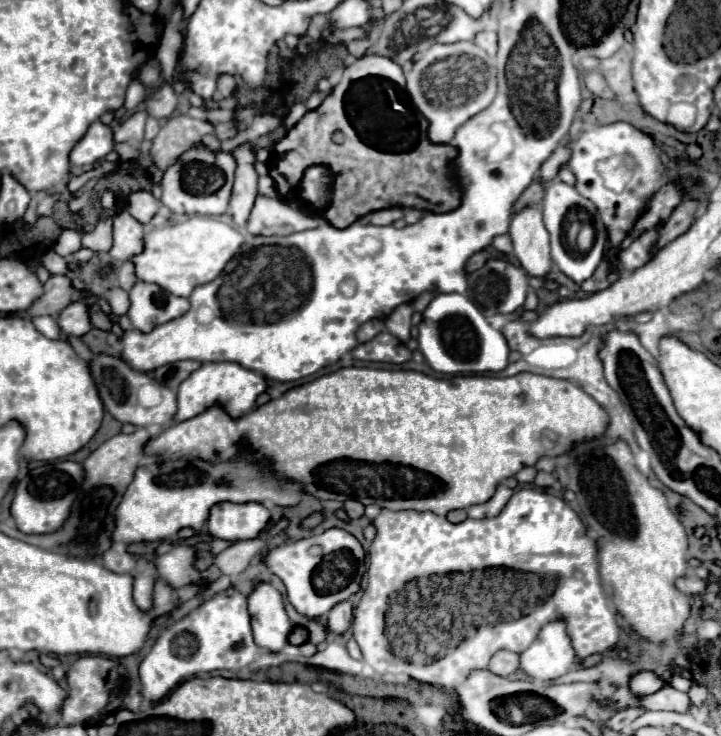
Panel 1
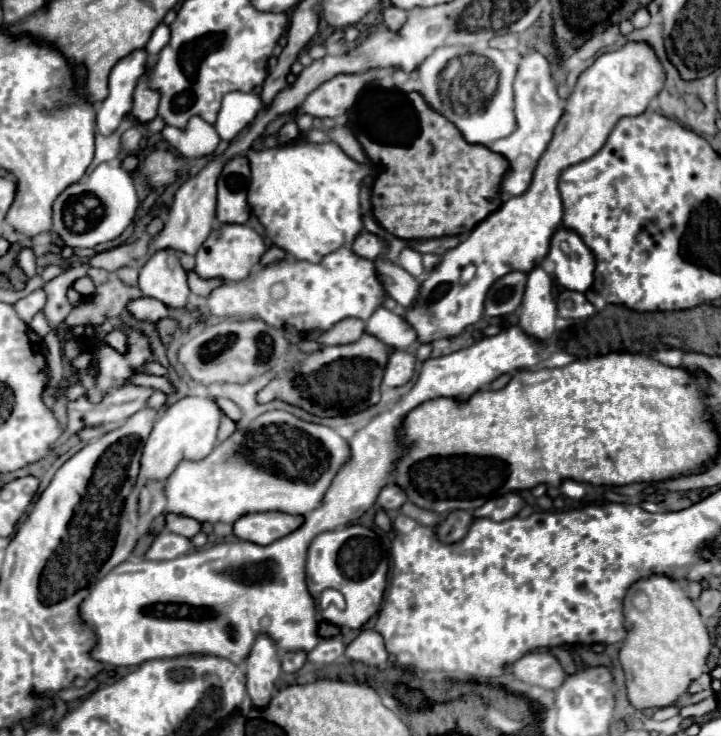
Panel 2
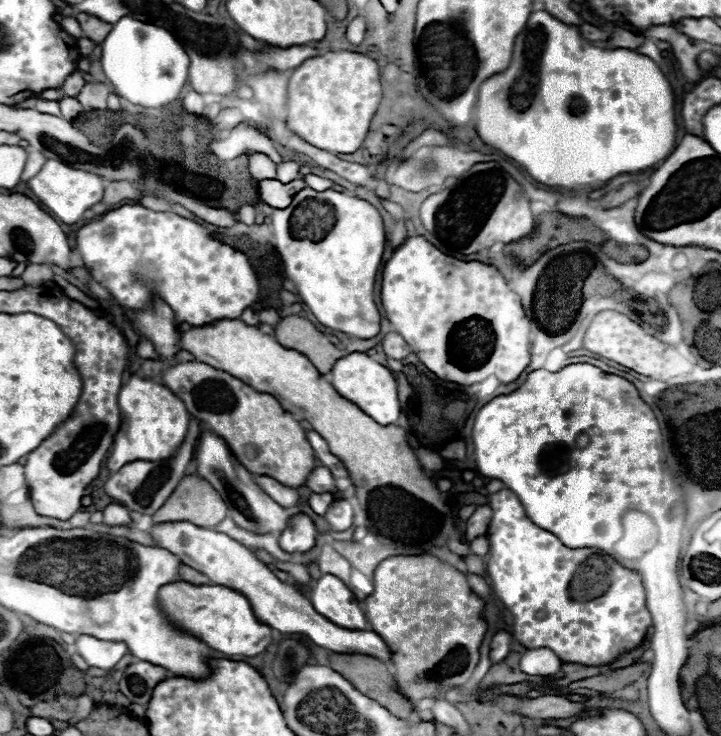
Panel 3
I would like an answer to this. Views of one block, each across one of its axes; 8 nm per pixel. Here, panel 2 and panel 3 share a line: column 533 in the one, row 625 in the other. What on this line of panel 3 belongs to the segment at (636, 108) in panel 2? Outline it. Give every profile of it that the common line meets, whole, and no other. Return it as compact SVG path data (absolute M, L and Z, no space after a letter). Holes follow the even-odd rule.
M174 582L160 588L160 606L168 618L194 634L198 640L206 642L210 648L226 656L258 656L274 640L272 628L254 616L254 610L246 596L224 586L194 586L188 582Z

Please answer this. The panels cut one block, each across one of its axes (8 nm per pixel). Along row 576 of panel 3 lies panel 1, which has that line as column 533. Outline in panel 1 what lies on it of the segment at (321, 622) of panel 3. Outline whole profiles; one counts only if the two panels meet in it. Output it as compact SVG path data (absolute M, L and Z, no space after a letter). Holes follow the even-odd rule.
M524 208L512 216L510 238L514 244L514 256L528 276L546 278L552 270L548 230L542 222L542 212L536 208Z

